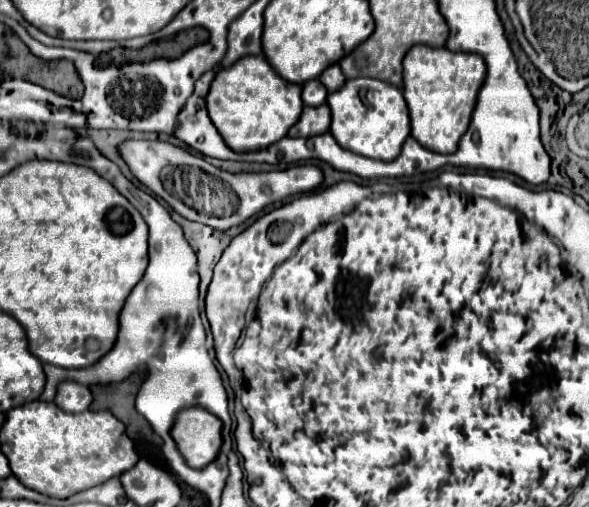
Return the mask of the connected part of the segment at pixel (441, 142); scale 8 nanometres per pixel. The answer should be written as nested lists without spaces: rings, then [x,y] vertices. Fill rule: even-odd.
[[[416,44],[404,56],[402,66],[404,98],[410,110],[412,136],[432,152],[456,152],[458,140],[470,124],[470,114],[474,110],[478,90],[486,76],[486,64],[482,56]]]

